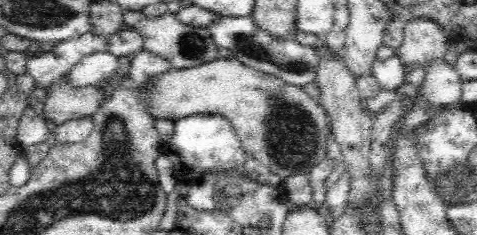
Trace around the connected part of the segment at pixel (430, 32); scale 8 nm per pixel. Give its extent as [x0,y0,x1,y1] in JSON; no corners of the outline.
[396,16,451,69]

